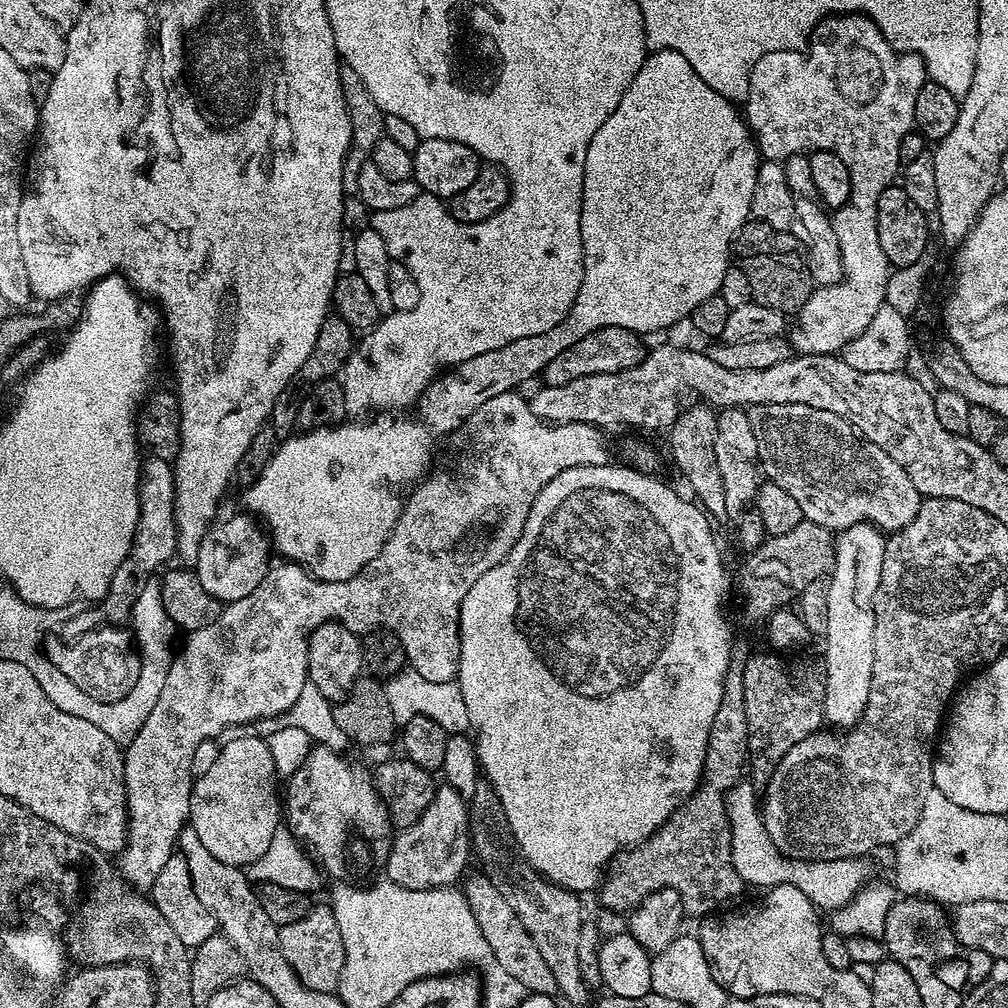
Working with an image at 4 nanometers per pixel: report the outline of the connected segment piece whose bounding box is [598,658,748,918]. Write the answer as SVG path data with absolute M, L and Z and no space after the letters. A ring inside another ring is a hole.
M736 658L724 675L722 702L718 706L718 714L714 714L714 726L710 726L700 787L650 839L621 852L612 861L610 875L598 889L601 902L610 911L631 913L650 894L669 888L680 896L689 917L704 918L723 909L727 900L739 894L742 881L731 861L731 828L724 809L724 795L742 780L740 771L745 771L747 758L744 660ZM643 872L649 872L652 876L640 876Z

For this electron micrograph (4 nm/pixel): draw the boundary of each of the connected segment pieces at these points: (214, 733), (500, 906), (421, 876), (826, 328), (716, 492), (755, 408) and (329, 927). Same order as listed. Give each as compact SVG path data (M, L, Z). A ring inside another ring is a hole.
M519 391L498 394L498 398L490 398L490 402L482 402L470 418L466 418L464 423L447 437L446 444L452 449L444 456L444 465L433 467L425 475L419 484L415 485L407 493L400 509L400 517L378 558L364 567L364 570L358 573L354 578L343 580L342 582L326 582L318 580L307 568L291 562L280 562L280 565L269 567L266 578L254 590L254 594L246 594L246 598L225 603L221 607L218 618L210 622L210 626L202 626L202 630L194 630L183 637L184 645L179 645L178 651L172 657L170 674L166 674L166 686L162 686L162 694L158 694L158 702L154 702L154 710L150 710L150 718L140 724L138 734L134 734L132 741L123 749L124 753L124 783L128 785L128 841L124 843L124 849L118 853L118 867L121 876L128 884L128 887L137 893L147 893L154 886L154 881L158 879L158 873L162 871L162 866L170 862L170 858L177 851L180 843L180 832L189 823L190 816L190 798L194 781L190 762L194 758L194 750L201 742L207 740L216 740L222 730L226 730L232 724L250 724L262 718L270 718L274 715L280 715L284 711L290 710L294 702L297 701L299 694L308 678L308 637L318 630L318 626L329 622L339 622L346 626L346 630L357 634L375 633L377 628L390 630L396 637L396 641L402 646L404 659L410 665L411 671L422 674L429 682L453 682L460 674L460 607L470 594L470 586L482 578L494 566L498 566L508 557L514 542L522 534L526 526L526 518L530 514L530 506L534 506L534 498L562 470L570 470L574 466L598 466L599 464L609 463L608 444L604 441L605 433L597 428L595 424L548 424L545 420L539 420L534 414L531 403L527 399L520 397Z
M476 870L473 876L468 874L463 877L462 891L470 910L474 910L474 918L478 921L478 928L482 930L482 938L486 938L494 958L498 958L498 966L502 966L506 974L518 978L530 994L555 997L558 991L554 970L546 966L538 946L534 946L534 938L530 938L526 926L522 926L510 902L506 902L506 898L498 894L498 886L494 886L494 882L490 882L490 878L483 871Z
M447 786L437 787L434 798L430 802L430 806L426 808L422 814L422 818L418 818L418 822L414 826L397 831L394 836L392 850L388 855L386 861L386 869L388 868L387 879L393 884L402 886L406 890L430 890L431 888L451 888L465 875L466 869L464 867L468 864L468 856L470 860L470 804L465 797L458 794L458 790L449 788Z
M829 14L820 25L814 29L810 43L807 45L806 51L798 52L775 52L774 54L762 54L762 58L758 58L758 62L754 62L754 66L750 70L750 82L748 83L748 98L743 101L742 115L748 122L748 130L756 137L756 143L760 149L761 157L764 160L786 161L797 154L811 154L814 152L833 152L834 155L844 165L850 176L850 198L843 208L835 209L832 216L832 225L834 226L834 234L838 238L838 250L840 251L840 270L841 277L837 284L825 284L817 287L810 294L810 298L799 310L798 319L800 319L800 328L796 328L790 335L790 344L797 353L806 356L831 356L840 354L844 347L851 340L858 338L863 331L866 330L870 322L874 318L874 314L879 308L885 305L884 295L886 294L886 286L890 275L890 265L886 254L882 254L882 242L878 242L878 198L882 198L882 190L893 187L895 178L901 171L902 165L899 160L899 143L902 138L913 131L916 123L916 115L914 114L914 106L918 102L918 90L922 90L922 86L929 79L928 70L924 66L921 57L910 52L897 52L892 47L892 41L884 37L883 31L876 25L875 20L871 20L867 14Z
M696 402L693 408L685 407L680 417L667 429L668 448L678 471L684 475L686 483L692 487L691 495L695 503L708 513L713 521L727 521L726 494L722 491L722 474L718 474L716 461L716 412L707 403Z
M754 404L747 413L754 434L758 434L758 460L763 475L782 486L782 490L790 490L806 520L833 530L867 522L885 534L900 532L914 522L922 497L914 482L910 482L910 474L886 450L875 448L864 439L846 418L805 404Z
M314 906L302 922L290 922L290 926L279 929L278 947L307 988L331 993L339 989L340 975L344 969L344 946L331 907Z

